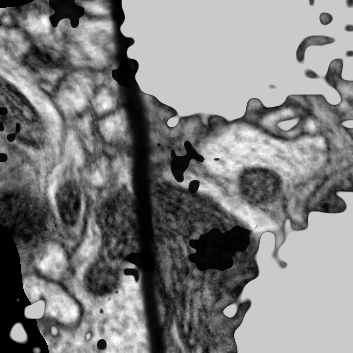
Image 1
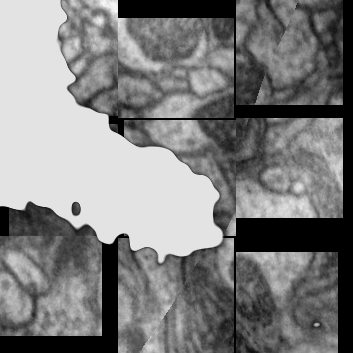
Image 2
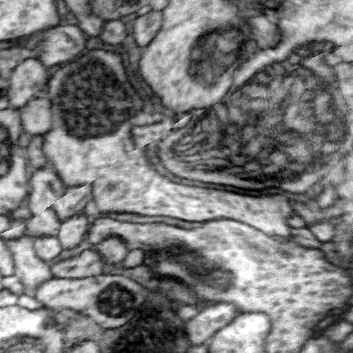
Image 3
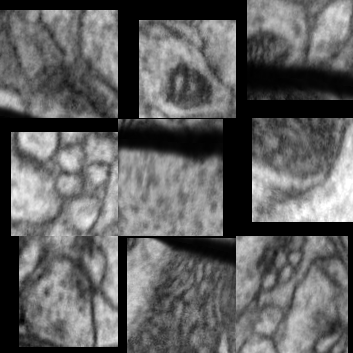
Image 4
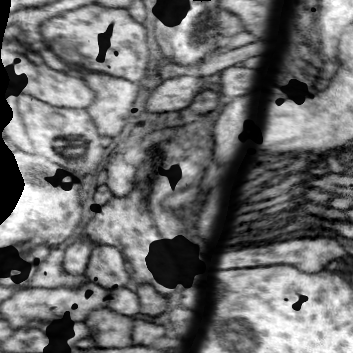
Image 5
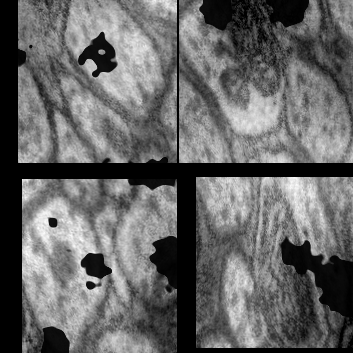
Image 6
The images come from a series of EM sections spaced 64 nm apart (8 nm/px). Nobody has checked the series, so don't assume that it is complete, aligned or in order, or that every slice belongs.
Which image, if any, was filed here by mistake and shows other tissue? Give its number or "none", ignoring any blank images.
6

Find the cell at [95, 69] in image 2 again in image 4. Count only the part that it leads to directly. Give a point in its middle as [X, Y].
[102, 149]

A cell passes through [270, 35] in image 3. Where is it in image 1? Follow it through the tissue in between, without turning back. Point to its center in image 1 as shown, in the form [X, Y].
[295, 213]

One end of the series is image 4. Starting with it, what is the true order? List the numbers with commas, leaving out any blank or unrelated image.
4, 5, 1, 3, 2

